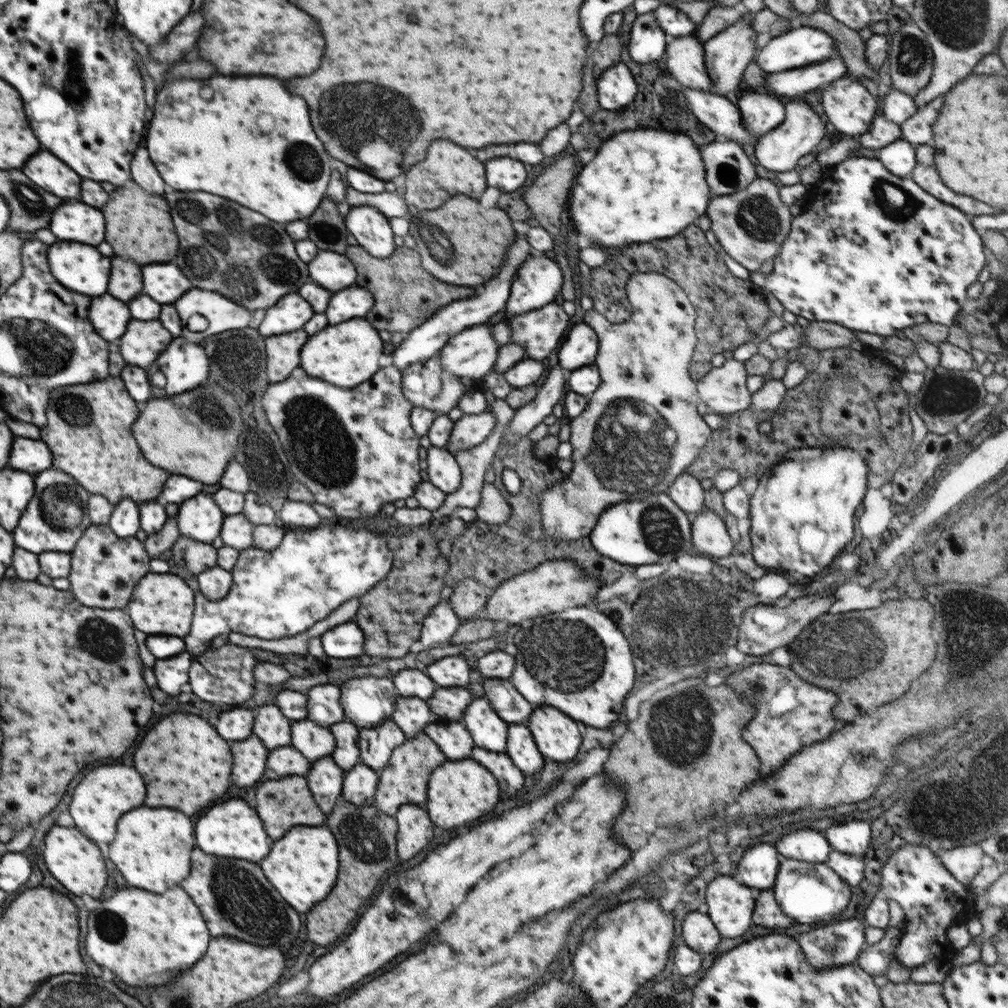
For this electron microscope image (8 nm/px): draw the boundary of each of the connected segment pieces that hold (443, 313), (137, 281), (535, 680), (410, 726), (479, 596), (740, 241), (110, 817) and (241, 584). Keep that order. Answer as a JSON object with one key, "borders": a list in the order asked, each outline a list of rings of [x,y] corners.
{"borders":[[[[518,234],[518,240],[510,248],[508,262],[502,266],[500,274],[496,278],[492,278],[492,282],[486,282],[480,288],[480,292],[476,293],[476,296],[451,302],[451,304],[448,304],[448,307],[440,308],[426,322],[414,327],[414,330],[405,334],[403,341],[391,354],[392,364],[401,371],[403,368],[407,368],[407,366],[419,360],[428,360],[438,354],[439,350],[447,343],[447,340],[452,335],[458,334],[461,330],[468,327],[482,325],[484,321],[488,321],[490,317],[504,310],[511,293],[510,284],[512,284],[512,278],[514,278],[516,270],[520,268],[520,264],[524,262],[524,258],[530,256],[530,252],[532,252],[530,248],[530,243],[526,242],[526,238],[522,234]]],[[[114,258],[112,260],[112,276],[110,276],[108,292],[114,298],[122,300],[122,302],[128,302],[136,294],[140,294],[142,292],[142,272],[140,272],[140,266],[134,264],[132,260]]],[[[576,606],[566,608],[562,612],[545,614],[543,617],[523,621],[514,644],[518,647],[518,654],[512,684],[534,707],[555,706],[573,721],[597,729],[608,728],[616,719],[621,718],[620,711],[625,705],[624,698],[630,695],[634,686],[634,664],[630,644],[608,616],[590,606]]],[[[398,696],[390,718],[402,729],[407,739],[414,738],[430,723],[432,712],[426,704],[420,698]]],[[[466,578],[453,589],[448,601],[454,612],[467,620],[477,618],[476,613],[485,606],[489,597],[486,587],[473,578]]],[[[761,175],[744,190],[726,195],[712,195],[705,210],[710,218],[711,231],[726,254],[756,278],[760,275],[760,266],[780,252],[781,244],[791,231],[793,216],[789,207],[780,201],[778,189],[776,180]]],[[[100,766],[88,772],[74,788],[68,812],[74,818],[76,828],[96,844],[110,844],[116,834],[116,824],[122,814],[144,804],[146,786],[140,774],[132,766]]],[[[336,523],[324,528],[292,529],[285,533],[282,543],[271,551],[256,547],[240,551],[231,570],[232,587],[224,598],[206,599],[200,589],[195,591],[194,620],[192,630],[185,638],[186,651],[199,655],[208,650],[213,638],[220,634],[229,635],[231,632],[264,640],[280,640],[306,632],[320,620],[331,616],[334,610],[340,608],[347,600],[355,596],[361,597],[386,579],[393,567],[395,553],[388,547],[386,535],[373,533],[368,529],[348,528]]]]}

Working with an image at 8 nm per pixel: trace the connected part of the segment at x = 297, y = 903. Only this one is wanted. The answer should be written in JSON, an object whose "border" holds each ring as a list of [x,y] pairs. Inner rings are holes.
{"border":[[[296,826],[284,838],[272,844],[268,858],[260,862],[266,878],[282,894],[282,898],[298,912],[308,912],[316,902],[324,900],[338,878],[338,844],[324,826]]]}

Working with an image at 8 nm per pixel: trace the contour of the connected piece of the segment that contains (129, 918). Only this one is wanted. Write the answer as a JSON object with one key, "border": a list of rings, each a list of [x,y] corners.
{"border":[[[126,888],[102,902],[88,920],[86,950],[90,958],[98,966],[110,968],[130,986],[164,984],[172,976],[194,966],[204,956],[210,942],[206,922],[182,888],[172,888],[168,892],[162,896]]]}

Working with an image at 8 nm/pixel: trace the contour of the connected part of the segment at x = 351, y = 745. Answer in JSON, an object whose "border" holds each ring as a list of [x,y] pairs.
{"border":[[[348,720],[337,722],[336,724],[330,725],[328,728],[332,731],[336,739],[335,749],[331,754],[334,762],[343,771],[354,768],[354,766],[361,762],[357,745],[360,728]]]}

